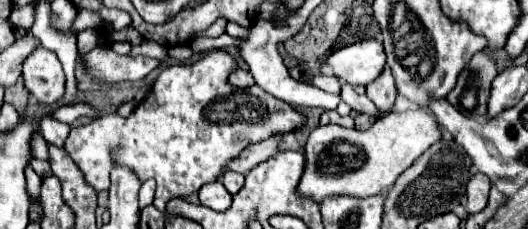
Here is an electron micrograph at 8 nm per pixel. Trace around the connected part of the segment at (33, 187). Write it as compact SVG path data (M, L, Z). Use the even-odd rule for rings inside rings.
M30 165L25 169L25 177L27 192L30 193L30 197L36 199L36 201L40 201L40 185L42 185L42 179L38 175L34 175L34 170Z

